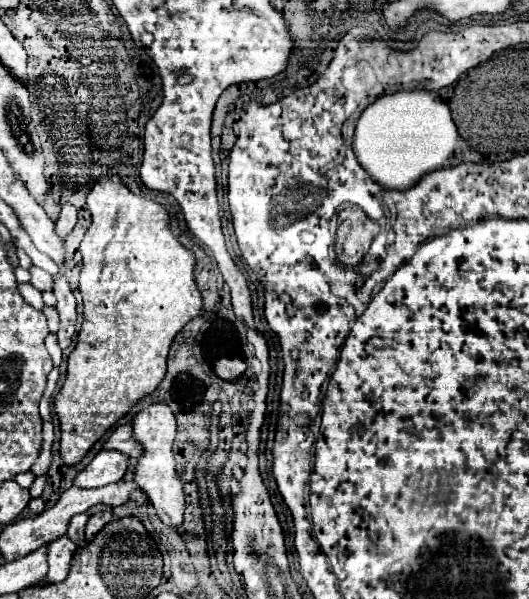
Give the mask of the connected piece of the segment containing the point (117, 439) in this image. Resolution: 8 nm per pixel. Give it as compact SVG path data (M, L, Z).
M130 424L124 426L116 426L110 432L110 438L104 444L104 450L118 450L124 456L130 456L132 460L136 460L142 454L142 448L138 448L138 444L132 440L132 432L130 432Z

